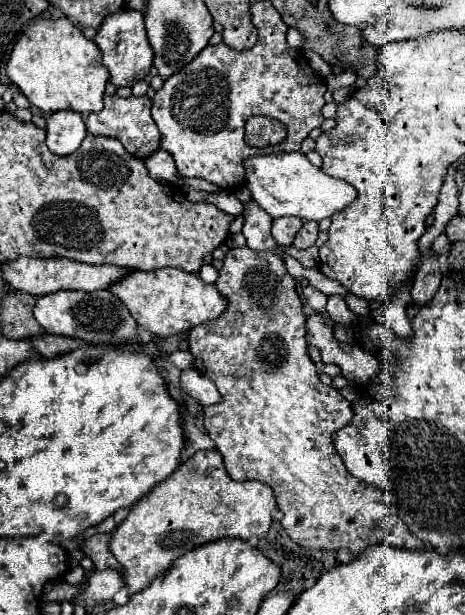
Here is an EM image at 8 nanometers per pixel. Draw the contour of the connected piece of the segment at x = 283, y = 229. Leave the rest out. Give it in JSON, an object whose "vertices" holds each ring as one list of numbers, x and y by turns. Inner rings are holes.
{"vertices":[[280,217,280,219,274,219,272,223,272,235,276,239,278,245,292,245,298,229,302,227,302,221,296,219,296,217]]}

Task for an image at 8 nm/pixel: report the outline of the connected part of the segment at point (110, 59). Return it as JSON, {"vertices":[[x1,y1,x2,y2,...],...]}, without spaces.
{"vertices":[[122,9,118,13,112,13,104,19,102,27,98,29,98,35,94,37,94,43,98,45,102,53,102,63,110,71,110,83,116,87,132,87,136,81,144,79,150,73,152,67,152,47,146,37,144,29,144,15,142,11,134,9]]}

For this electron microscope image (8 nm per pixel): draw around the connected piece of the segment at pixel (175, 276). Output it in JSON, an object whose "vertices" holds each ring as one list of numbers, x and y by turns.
{"vertices":[[152,269,152,271,130,271,120,281,110,285,110,289,120,301,130,309,130,315,138,325,148,327,158,337,178,335,194,329,204,321,220,317,226,309,224,297,214,285,204,283,198,275,184,273,180,269]]}

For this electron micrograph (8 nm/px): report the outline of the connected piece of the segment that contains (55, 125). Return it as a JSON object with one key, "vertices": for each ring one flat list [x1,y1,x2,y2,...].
{"vertices":[[58,111,48,117,46,145,56,155,74,153,86,137,86,125,76,111]]}

